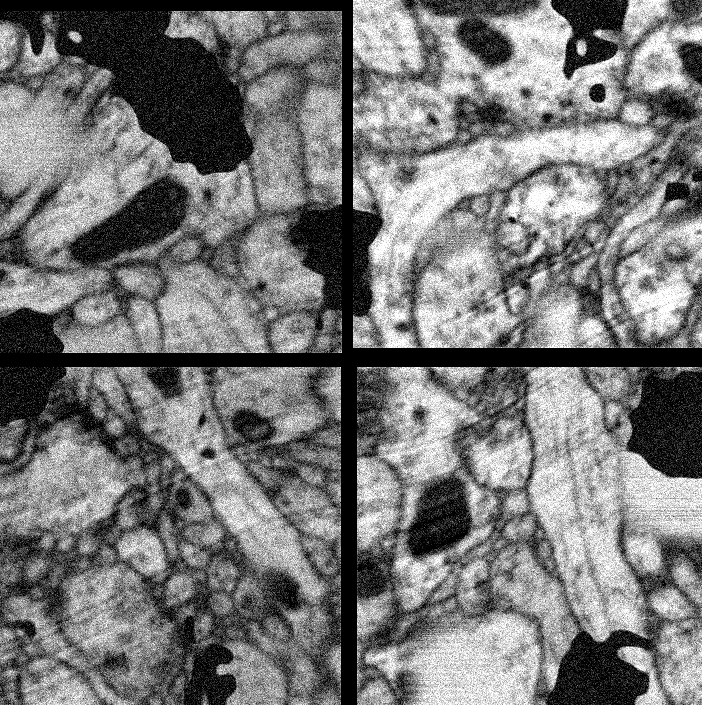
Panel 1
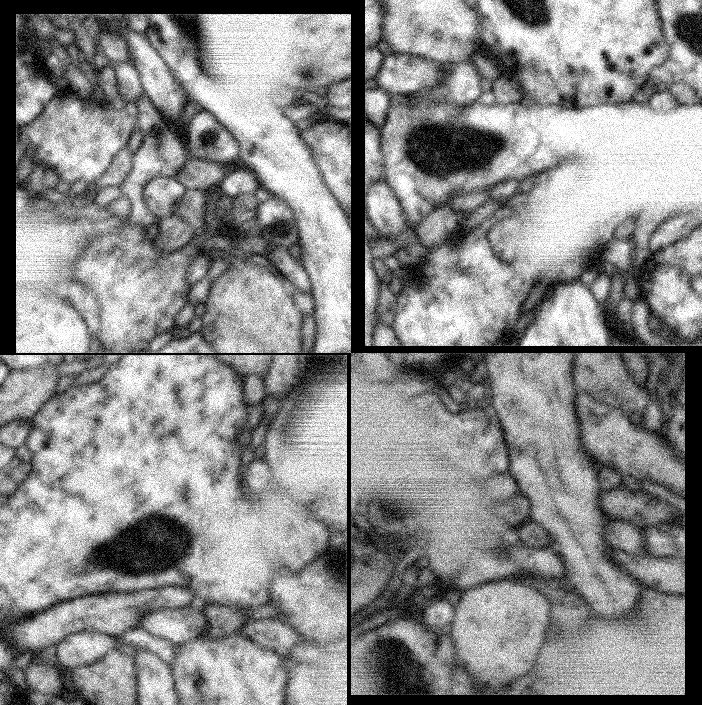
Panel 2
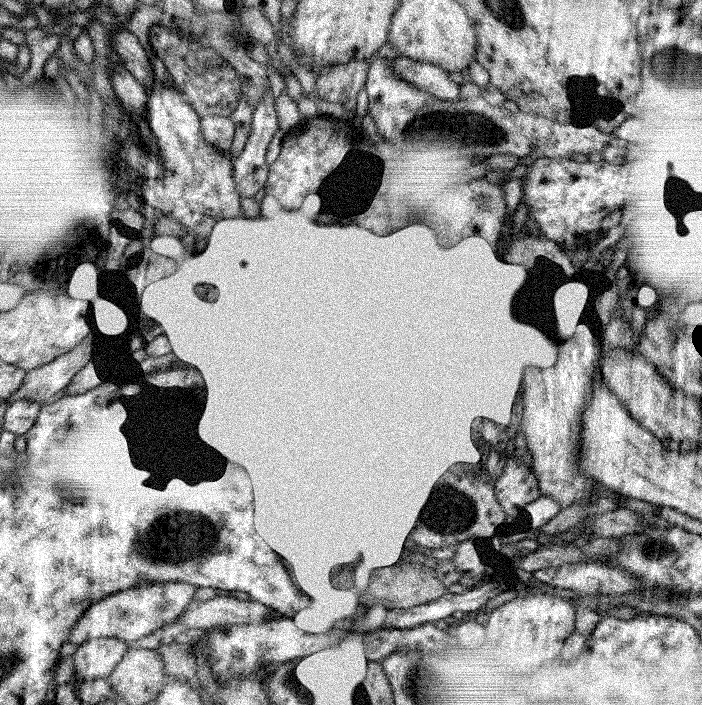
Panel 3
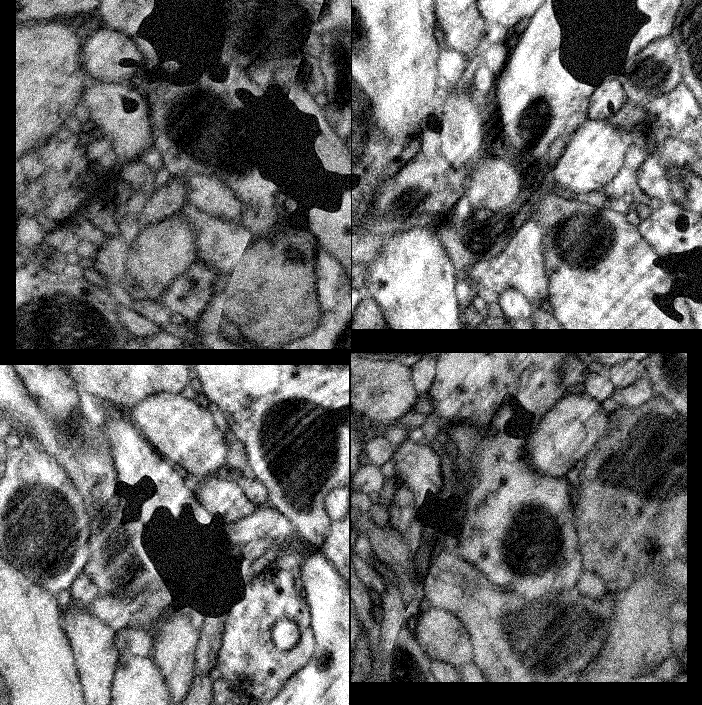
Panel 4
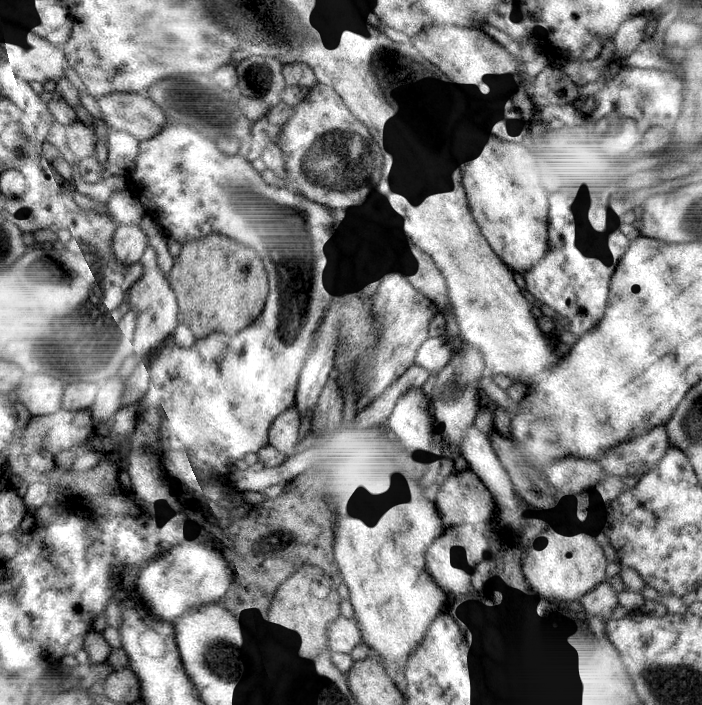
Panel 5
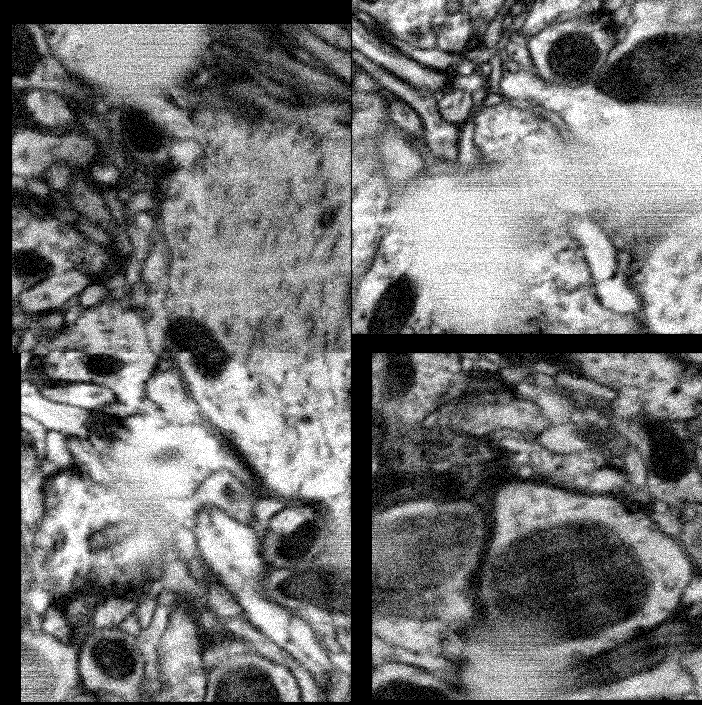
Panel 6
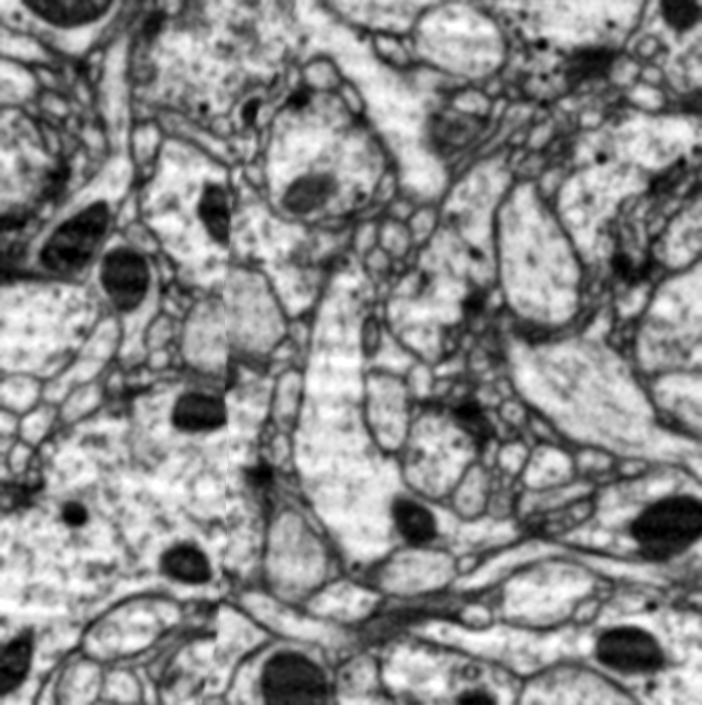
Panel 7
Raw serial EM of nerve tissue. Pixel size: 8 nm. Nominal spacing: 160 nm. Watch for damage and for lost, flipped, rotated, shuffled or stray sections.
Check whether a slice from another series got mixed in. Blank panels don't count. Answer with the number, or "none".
6

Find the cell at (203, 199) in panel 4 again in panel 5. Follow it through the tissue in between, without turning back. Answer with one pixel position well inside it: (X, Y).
(135, 114)

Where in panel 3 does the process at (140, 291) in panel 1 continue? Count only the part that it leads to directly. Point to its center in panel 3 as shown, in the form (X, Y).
(223, 611)

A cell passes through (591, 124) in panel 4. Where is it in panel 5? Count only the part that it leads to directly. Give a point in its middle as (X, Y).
(566, 564)

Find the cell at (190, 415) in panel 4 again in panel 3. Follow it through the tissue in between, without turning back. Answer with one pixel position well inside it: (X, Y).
(427, 24)

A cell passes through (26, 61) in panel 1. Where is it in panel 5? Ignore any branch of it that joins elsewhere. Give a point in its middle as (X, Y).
(41, 394)

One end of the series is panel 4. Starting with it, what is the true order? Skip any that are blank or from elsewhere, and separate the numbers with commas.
4, 5, 7, 3, 2, 1

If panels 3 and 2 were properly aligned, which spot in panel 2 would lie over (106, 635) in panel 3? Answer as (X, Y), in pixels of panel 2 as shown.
(85, 631)

